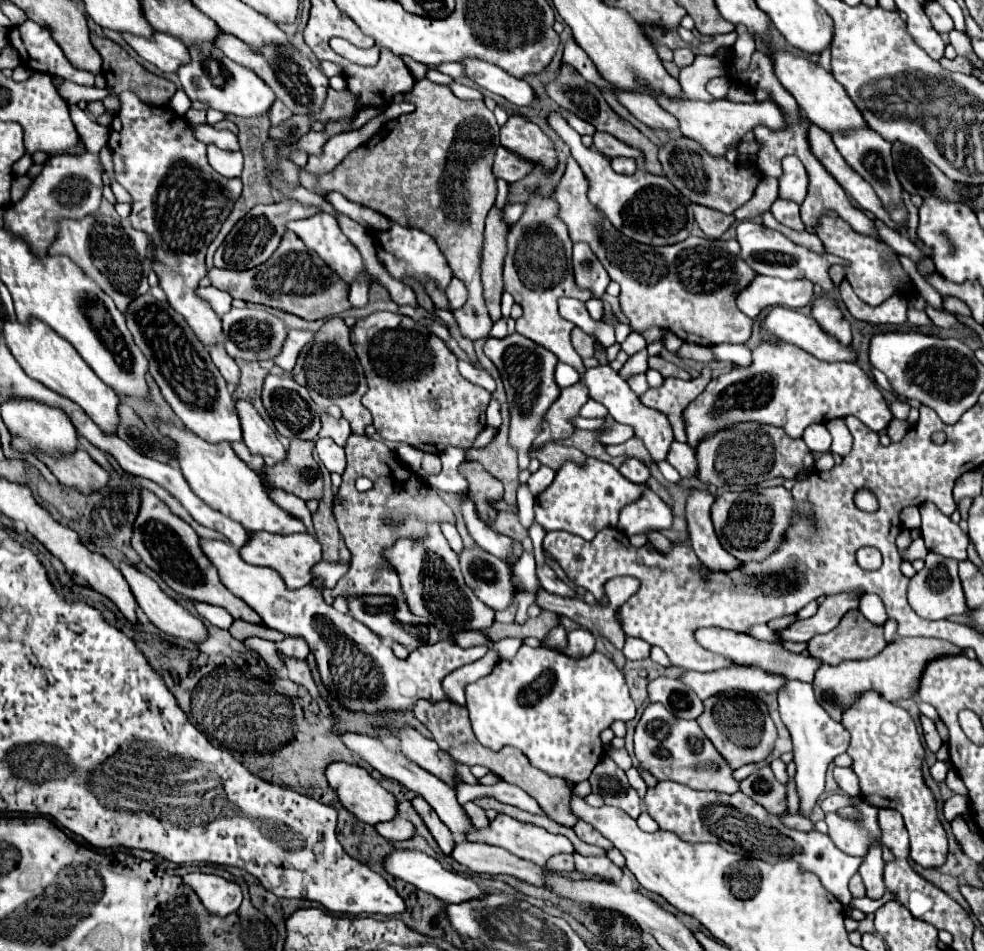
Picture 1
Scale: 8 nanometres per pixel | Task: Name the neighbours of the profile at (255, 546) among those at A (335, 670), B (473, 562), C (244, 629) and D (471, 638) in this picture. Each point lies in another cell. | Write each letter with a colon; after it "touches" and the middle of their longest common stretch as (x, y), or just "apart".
A: touches (273, 570)
B: apart
C: apart
D: apart

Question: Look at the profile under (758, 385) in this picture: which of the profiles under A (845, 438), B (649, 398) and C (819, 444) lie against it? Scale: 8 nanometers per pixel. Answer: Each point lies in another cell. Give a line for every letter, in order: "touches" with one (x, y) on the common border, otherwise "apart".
A: touches (834, 418)
B: touches (689, 405)
C: touches (811, 424)

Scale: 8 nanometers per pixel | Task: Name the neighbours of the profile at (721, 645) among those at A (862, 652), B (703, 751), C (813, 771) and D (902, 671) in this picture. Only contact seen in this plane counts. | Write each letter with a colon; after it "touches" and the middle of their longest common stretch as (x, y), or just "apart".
A: touches (816, 658)
B: apart
C: touches (800, 679)
D: touches (815, 671)

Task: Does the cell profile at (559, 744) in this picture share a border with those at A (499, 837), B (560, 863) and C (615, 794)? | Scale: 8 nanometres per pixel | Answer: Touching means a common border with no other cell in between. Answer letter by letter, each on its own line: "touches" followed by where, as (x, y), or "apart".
A: apart
B: apart
C: touches (595, 766)

